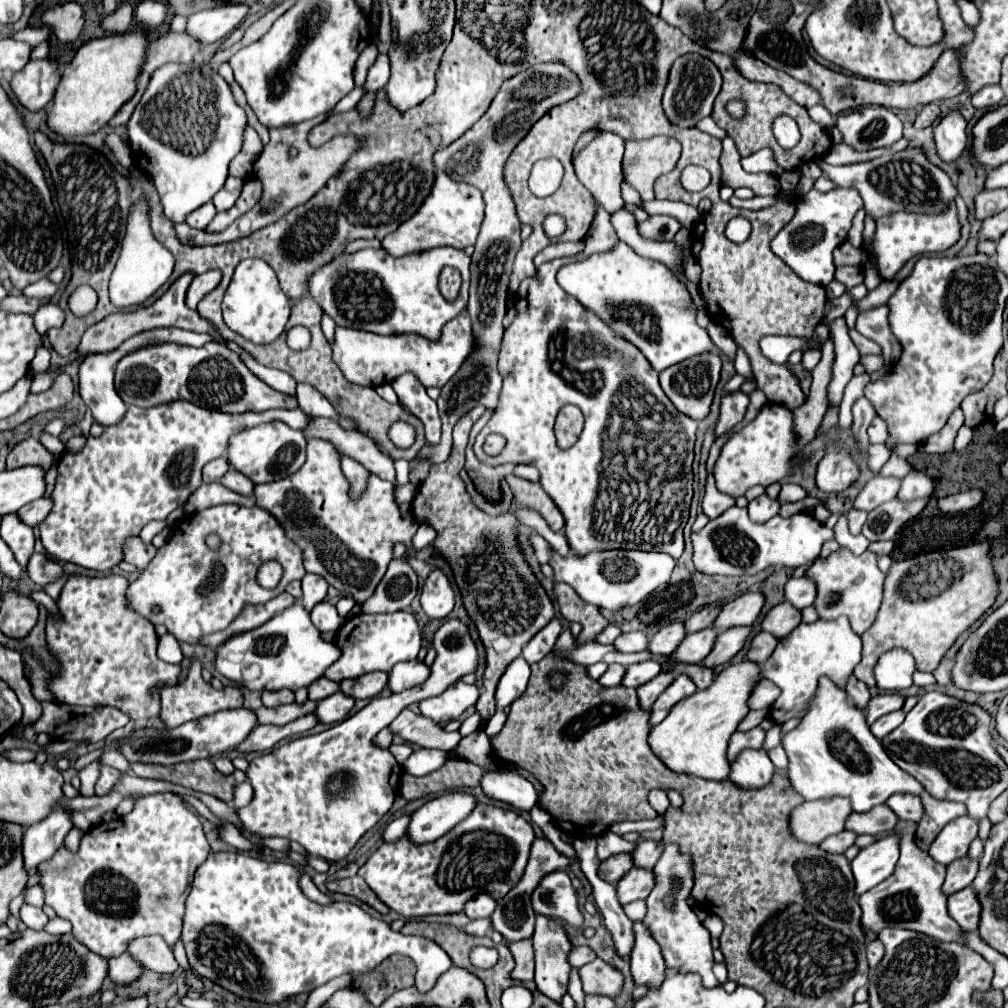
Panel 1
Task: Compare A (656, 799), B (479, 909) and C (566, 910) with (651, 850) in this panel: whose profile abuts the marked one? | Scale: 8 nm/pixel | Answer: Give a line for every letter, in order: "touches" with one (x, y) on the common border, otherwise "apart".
A: apart
B: apart
C: apart

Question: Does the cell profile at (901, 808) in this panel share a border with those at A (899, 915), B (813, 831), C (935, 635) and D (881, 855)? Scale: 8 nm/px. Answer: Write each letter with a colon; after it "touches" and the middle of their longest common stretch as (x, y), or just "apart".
A: touches (907, 820)
B: apart
C: apart
D: apart

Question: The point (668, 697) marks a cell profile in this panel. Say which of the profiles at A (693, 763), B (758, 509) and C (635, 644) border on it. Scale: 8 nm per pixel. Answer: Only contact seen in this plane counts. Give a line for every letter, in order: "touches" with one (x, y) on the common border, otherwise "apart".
A: touches (671, 708)
B: apart
C: apart

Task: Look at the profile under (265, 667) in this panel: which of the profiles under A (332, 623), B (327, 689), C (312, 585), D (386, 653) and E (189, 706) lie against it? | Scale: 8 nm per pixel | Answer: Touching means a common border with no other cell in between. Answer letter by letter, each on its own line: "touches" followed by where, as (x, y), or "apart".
A: touches (313, 623)
B: touches (314, 681)
C: touches (304, 606)
D: touches (336, 660)
E: touches (235, 685)

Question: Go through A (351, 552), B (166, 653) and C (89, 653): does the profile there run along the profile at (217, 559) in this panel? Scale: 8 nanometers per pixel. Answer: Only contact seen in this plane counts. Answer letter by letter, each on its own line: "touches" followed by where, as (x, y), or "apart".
A: touches (285, 534)
B: touches (173, 636)
C: touches (135, 611)

